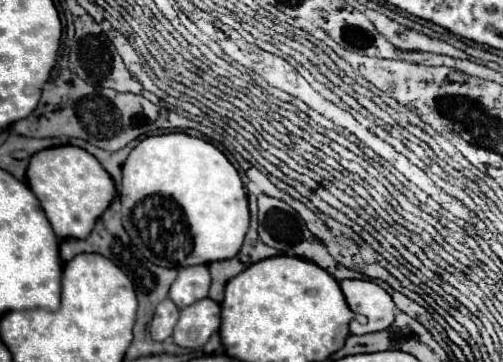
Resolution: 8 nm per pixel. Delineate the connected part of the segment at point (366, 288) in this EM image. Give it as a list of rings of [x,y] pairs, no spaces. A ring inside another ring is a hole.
[[[347,279],[339,285],[355,315],[351,321],[353,335],[367,335],[391,327],[397,307],[383,287],[367,279]]]

